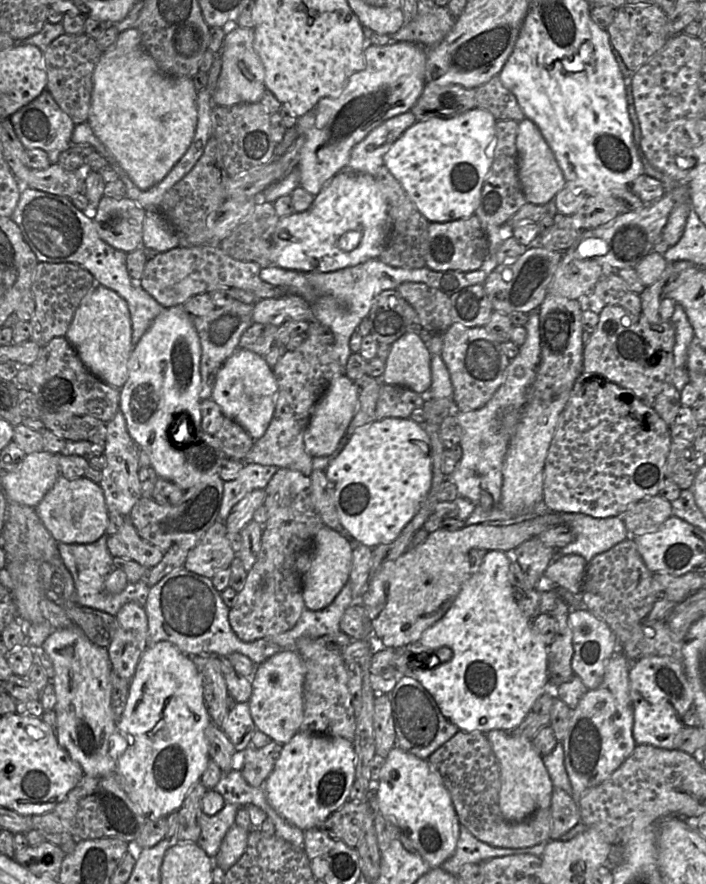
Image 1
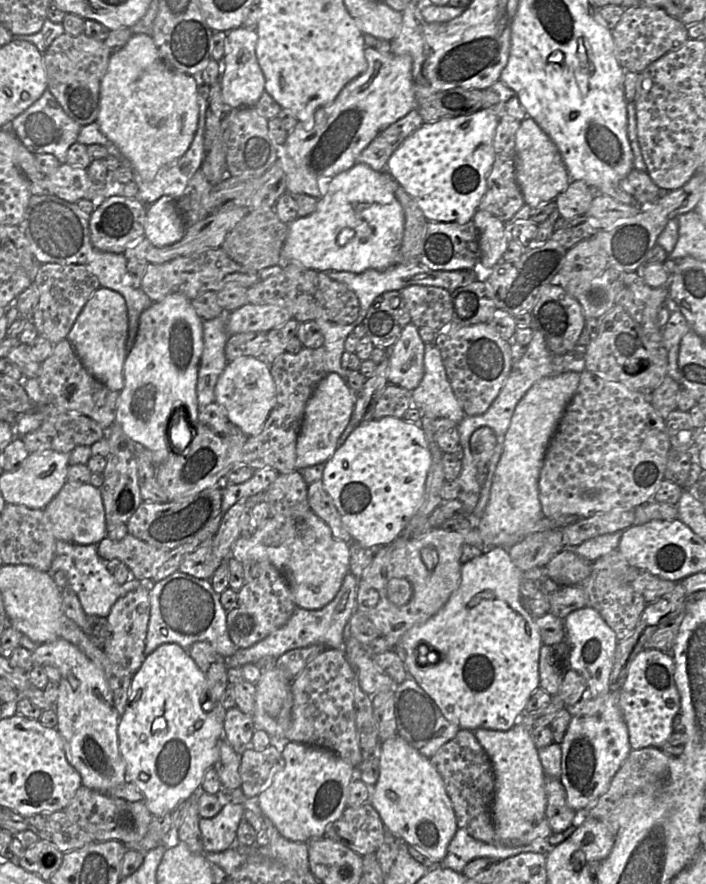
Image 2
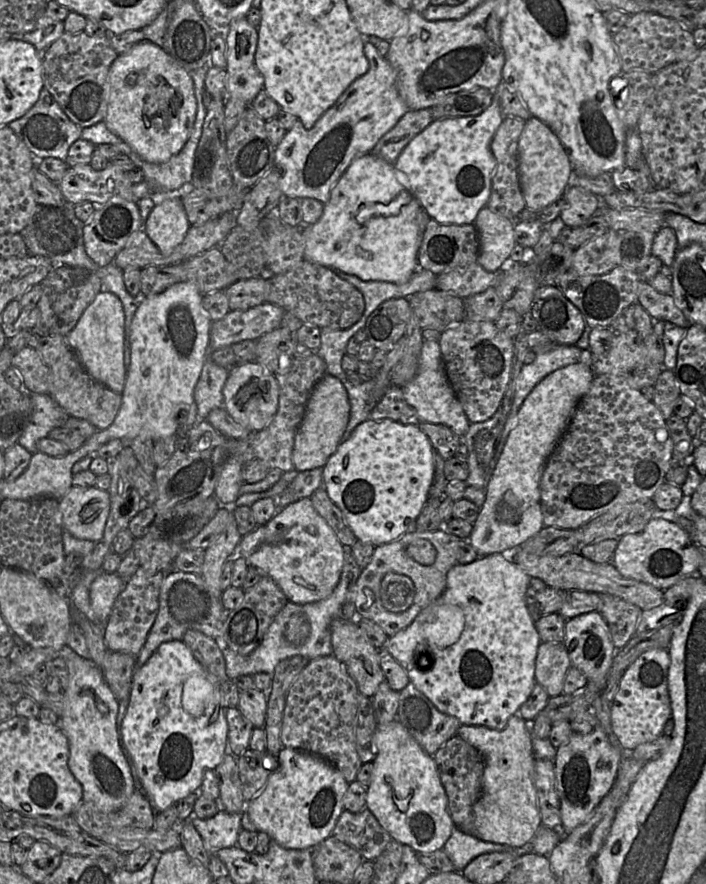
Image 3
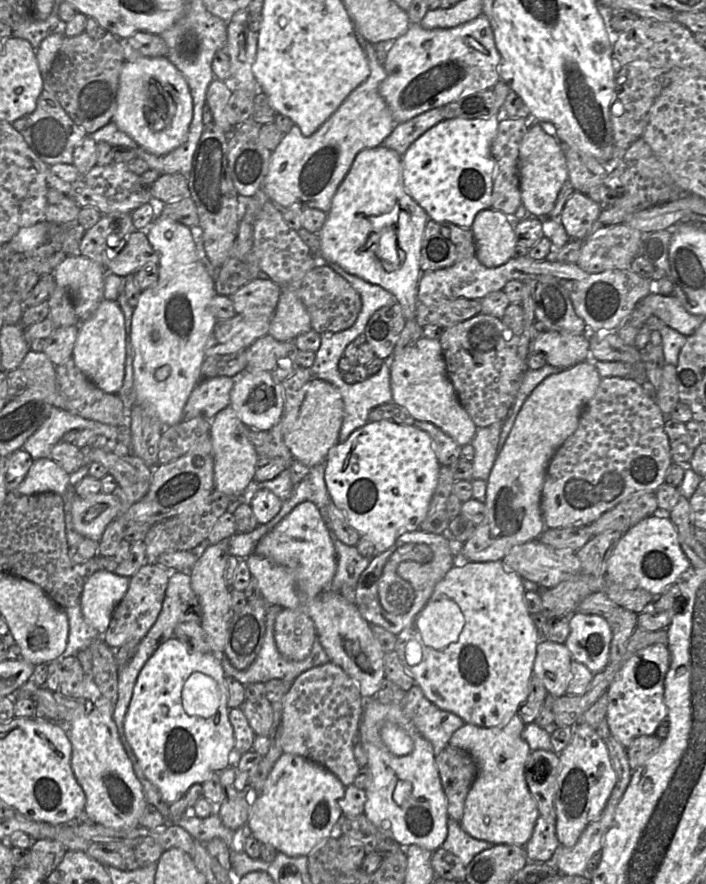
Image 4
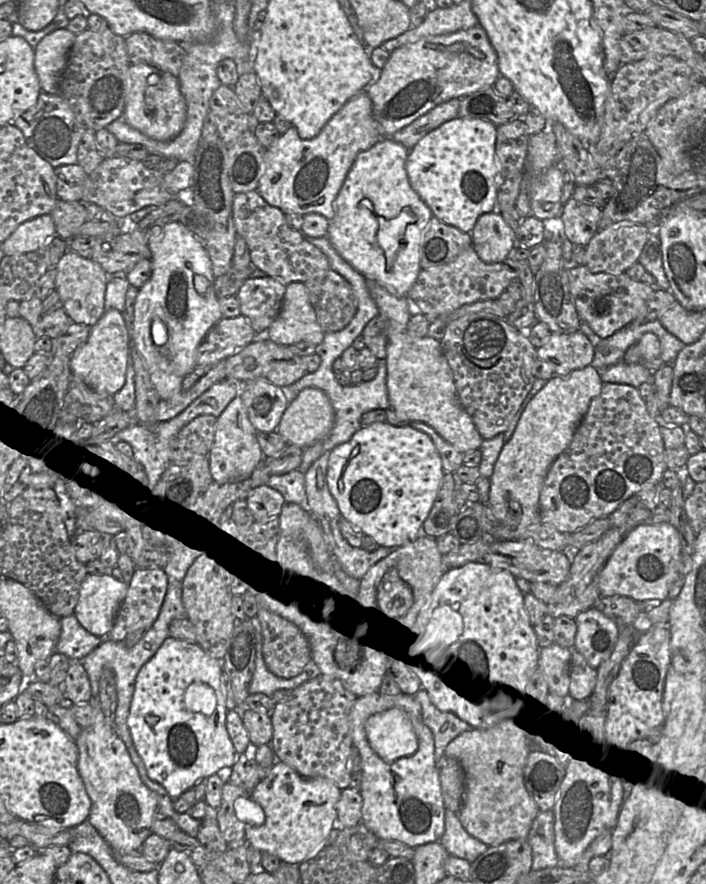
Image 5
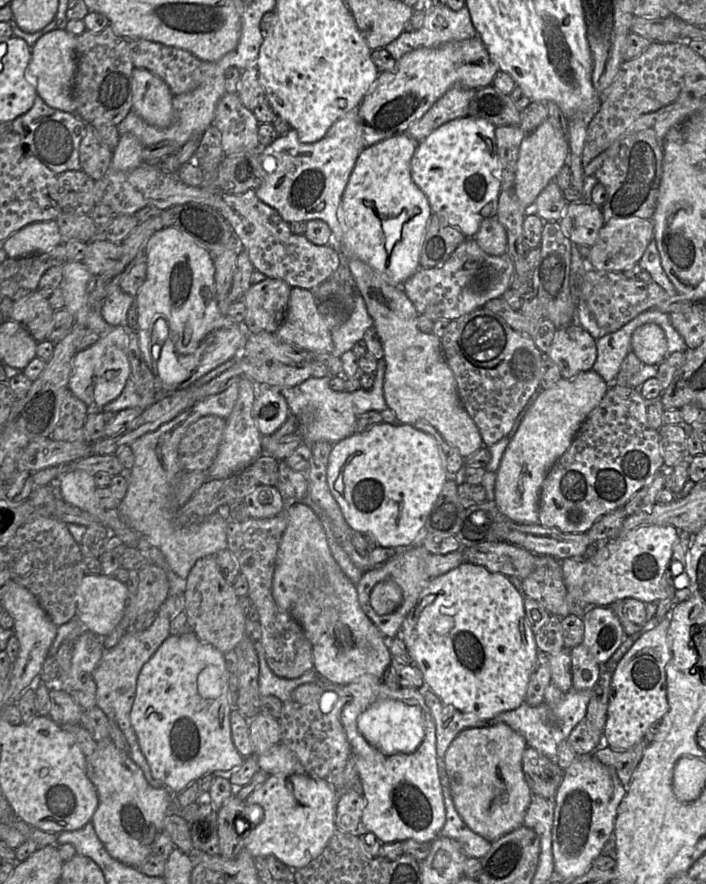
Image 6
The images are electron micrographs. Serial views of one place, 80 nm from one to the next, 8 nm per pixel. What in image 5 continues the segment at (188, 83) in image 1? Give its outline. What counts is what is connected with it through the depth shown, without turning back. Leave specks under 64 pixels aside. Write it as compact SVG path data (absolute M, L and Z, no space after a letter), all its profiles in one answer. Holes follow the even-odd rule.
M146 63L131 64L128 75L129 91L123 113L126 122L155 140L168 141L175 138L182 131L187 115L178 79L169 72Z

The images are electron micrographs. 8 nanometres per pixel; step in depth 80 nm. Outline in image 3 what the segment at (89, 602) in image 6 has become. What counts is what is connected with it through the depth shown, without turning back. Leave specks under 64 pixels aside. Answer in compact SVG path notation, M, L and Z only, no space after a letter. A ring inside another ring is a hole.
M102 572L90 586L90 604L97 622L105 624L118 595L126 584L116 573Z

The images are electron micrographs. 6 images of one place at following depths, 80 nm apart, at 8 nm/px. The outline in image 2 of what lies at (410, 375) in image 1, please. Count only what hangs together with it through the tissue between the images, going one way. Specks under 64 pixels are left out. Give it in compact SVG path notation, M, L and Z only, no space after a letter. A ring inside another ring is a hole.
M412 322L405 326L400 338L388 350L388 381L413 391L424 377L425 343L418 327Z

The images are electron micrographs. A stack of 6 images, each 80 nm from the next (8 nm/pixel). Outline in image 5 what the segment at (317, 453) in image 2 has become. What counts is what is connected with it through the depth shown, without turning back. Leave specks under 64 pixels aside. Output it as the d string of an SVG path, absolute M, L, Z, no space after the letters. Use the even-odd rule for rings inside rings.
M308 387L288 404L278 432L288 444L306 448L325 438L332 430L335 412L328 395Z

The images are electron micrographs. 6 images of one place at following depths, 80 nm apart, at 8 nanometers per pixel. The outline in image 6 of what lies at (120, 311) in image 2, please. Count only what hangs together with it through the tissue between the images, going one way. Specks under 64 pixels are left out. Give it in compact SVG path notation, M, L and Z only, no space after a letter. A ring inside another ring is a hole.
M114 326L93 345L74 355L68 389L83 401L89 410L101 410L122 393L129 377L131 369L128 359L128 335L123 326Z

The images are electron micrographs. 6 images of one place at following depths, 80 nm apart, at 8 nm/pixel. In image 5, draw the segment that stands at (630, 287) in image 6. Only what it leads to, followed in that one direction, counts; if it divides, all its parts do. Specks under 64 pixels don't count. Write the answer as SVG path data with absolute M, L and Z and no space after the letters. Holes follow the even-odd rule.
M567 263L569 291L579 318L601 338L607 338L630 324L647 300L653 295L656 287L630 278L625 272L621 274L592 273L586 266Z

